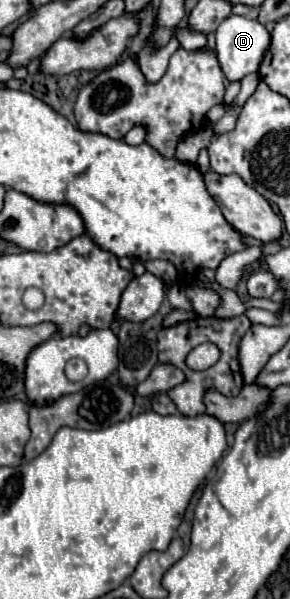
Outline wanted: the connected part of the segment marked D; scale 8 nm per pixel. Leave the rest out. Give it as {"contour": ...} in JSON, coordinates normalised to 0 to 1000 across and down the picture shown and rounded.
{"contour":[[[786,27],[745,50],[745,90],[752,90],[752,104],[759,114],[772,120],[772,127],[793,137],[821,137],[834,134],[848,124],[876,124],[897,114],[897,104],[910,97],[910,87],[931,77],[931,57],[924,50],[890,40],[890,33],[855,33],[841,27]]]}

